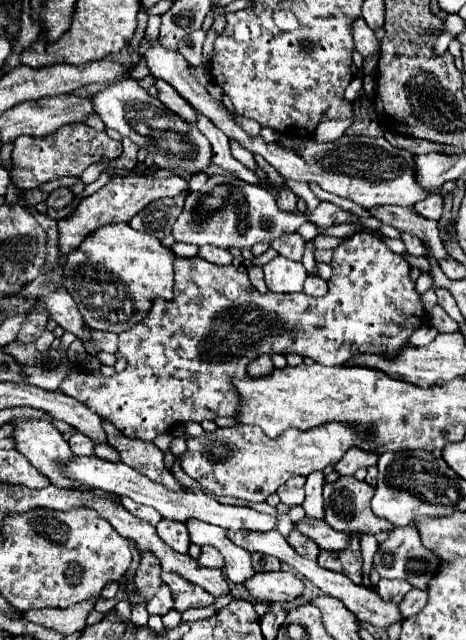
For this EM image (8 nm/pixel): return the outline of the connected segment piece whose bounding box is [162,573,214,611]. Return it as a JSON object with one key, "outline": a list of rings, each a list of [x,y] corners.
{"outline":[[[162,573],[162,581],[170,585],[174,593],[174,609],[186,611],[190,607],[208,607],[214,603],[214,597],[206,593],[202,587],[182,579],[180,575],[174,573]]]}

